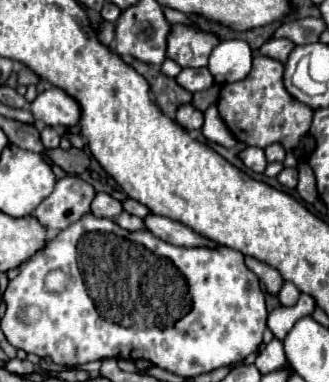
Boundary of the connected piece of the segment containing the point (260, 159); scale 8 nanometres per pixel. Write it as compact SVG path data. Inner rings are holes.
M246 147L244 151L240 151L238 157L244 161L244 165L248 169L252 169L256 173L264 173L264 169L268 165L266 157L264 157L264 149L260 149L260 147Z

